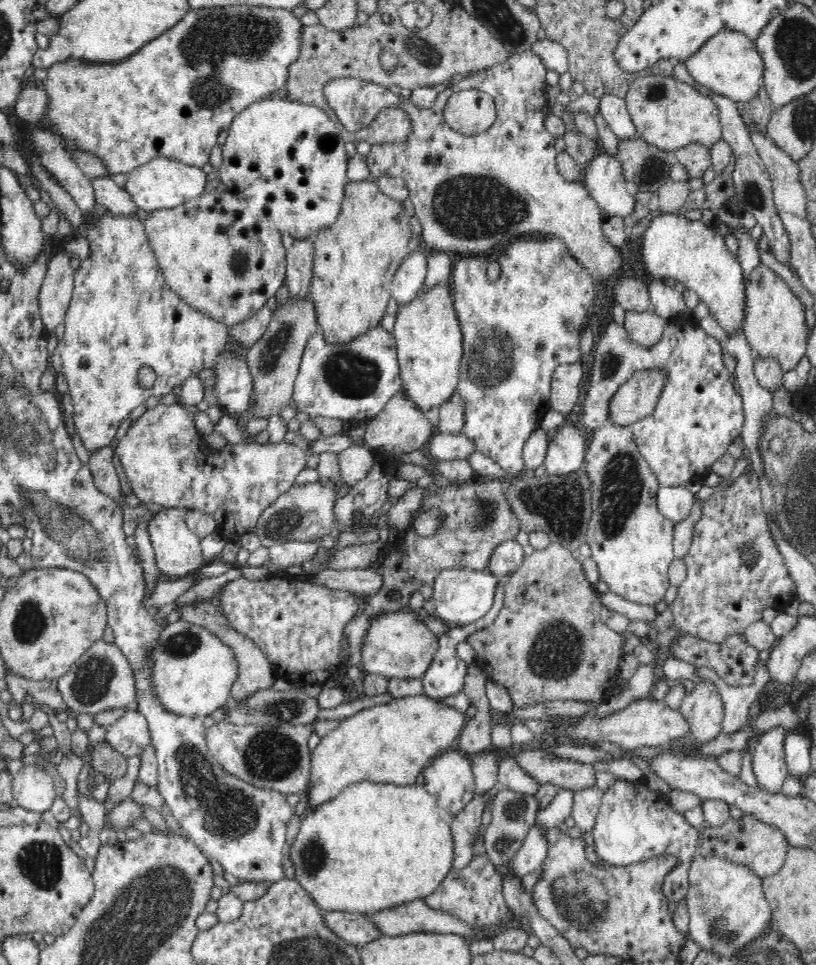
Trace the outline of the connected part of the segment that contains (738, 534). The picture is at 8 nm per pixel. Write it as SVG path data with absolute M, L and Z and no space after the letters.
M754 471L741 474L729 489L712 493L702 503L702 516L694 525L690 551L683 559L687 576L678 587L678 596L670 609L680 633L720 644L728 634L745 633L754 622L762 619L764 609L783 611L789 600L797 597L797 587L782 552L778 550L778 543L771 536Z

